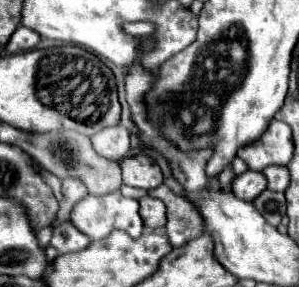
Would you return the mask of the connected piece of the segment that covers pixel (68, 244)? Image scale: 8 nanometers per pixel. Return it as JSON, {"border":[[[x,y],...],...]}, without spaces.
{"border":[[[72,223],[58,225],[58,227],[54,229],[52,241],[50,241],[50,245],[56,247],[60,255],[72,253],[72,251],[80,251],[80,249],[84,249],[88,243],[90,243],[90,239],[88,239],[86,235],[82,235],[82,231],[78,231]]]}

